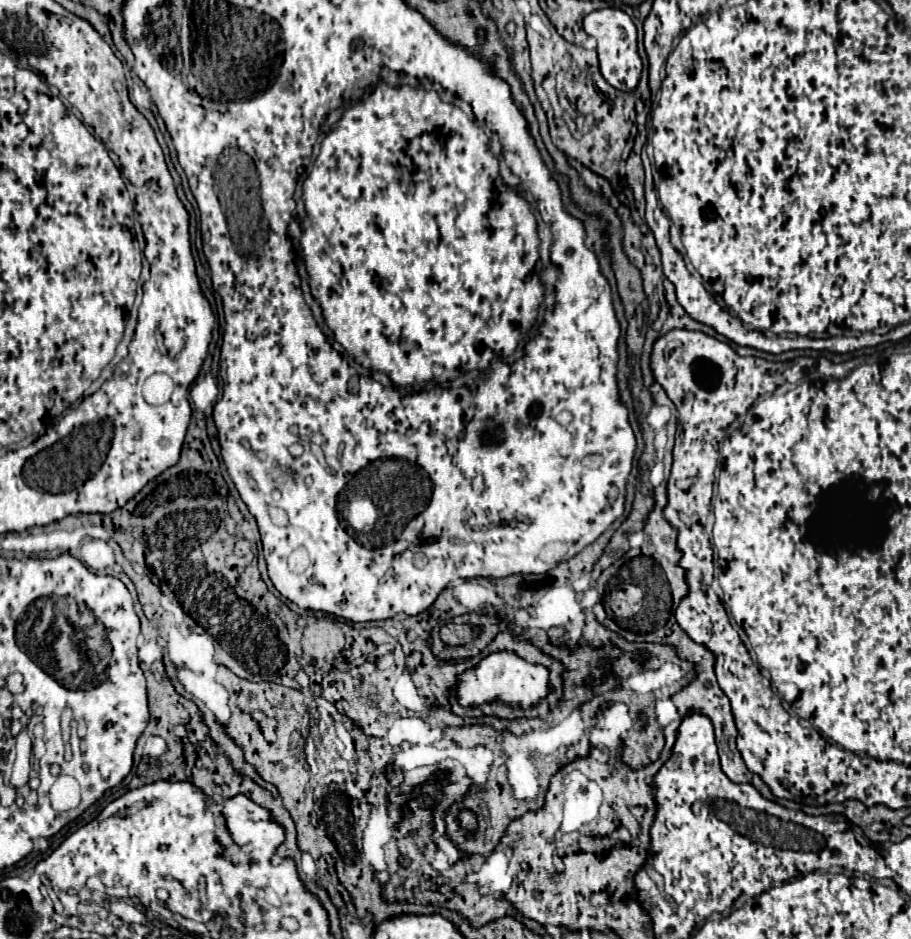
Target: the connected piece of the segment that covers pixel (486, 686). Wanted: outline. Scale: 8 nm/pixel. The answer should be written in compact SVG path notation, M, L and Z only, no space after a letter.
M512 650L488 654L476 666L466 668L462 674L458 674L456 686L450 690L450 694L456 696L460 706L482 706L490 702L504 702L508 706L520 706L520 708L536 706L550 692L552 684L548 668L540 664L530 664Z

